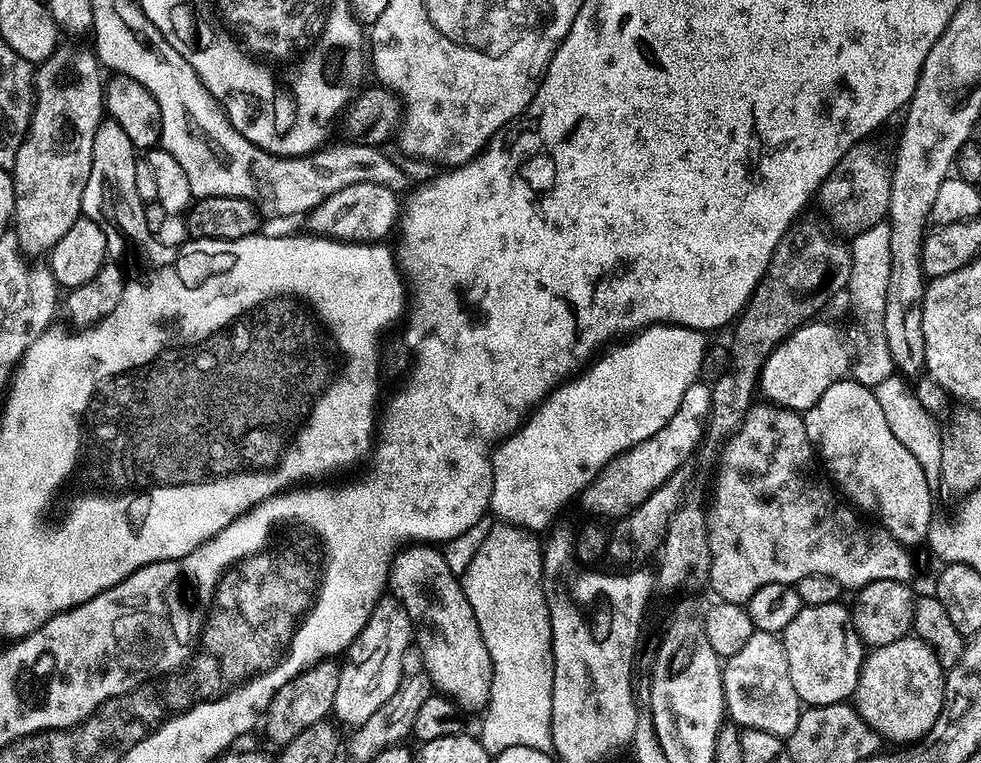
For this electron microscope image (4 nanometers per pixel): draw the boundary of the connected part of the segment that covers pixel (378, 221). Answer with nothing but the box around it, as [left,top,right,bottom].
[310,182,402,242]

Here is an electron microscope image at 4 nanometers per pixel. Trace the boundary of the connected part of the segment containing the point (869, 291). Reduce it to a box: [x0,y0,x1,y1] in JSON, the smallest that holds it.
[846,223,895,388]

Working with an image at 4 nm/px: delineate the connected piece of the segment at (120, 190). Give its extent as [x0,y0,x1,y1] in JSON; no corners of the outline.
[81,119,145,220]

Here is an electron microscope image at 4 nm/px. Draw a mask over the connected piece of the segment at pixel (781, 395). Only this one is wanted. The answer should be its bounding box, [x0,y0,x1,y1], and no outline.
[759,322,850,413]

